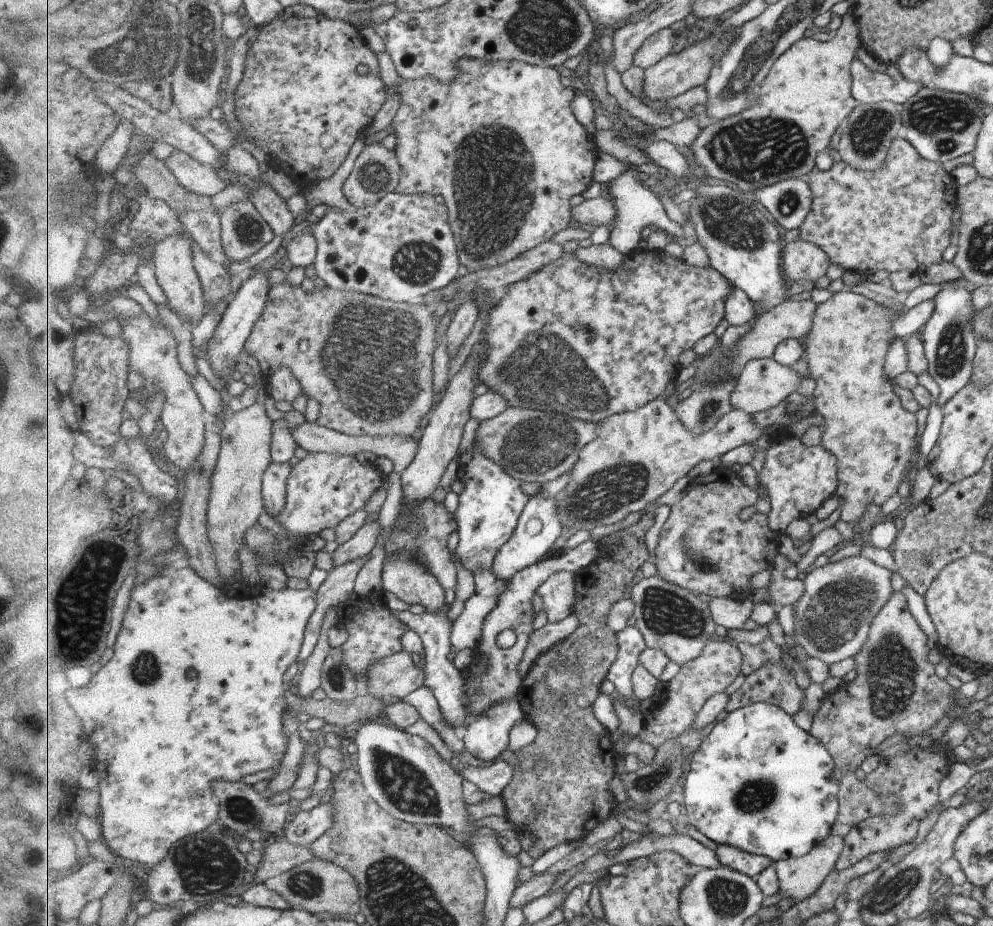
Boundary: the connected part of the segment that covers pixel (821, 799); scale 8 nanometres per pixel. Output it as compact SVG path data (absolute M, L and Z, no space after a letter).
M754 702L748 704L744 708L732 711L729 716L722 722L718 723L712 730L711 734L704 739L694 756L691 764L692 770L687 776L685 788L686 809L689 815L689 823L691 823L698 831L701 831L706 837L716 842L718 846L728 845L736 846L736 848L744 848L748 852L764 854L772 858L772 860L780 861L783 859L805 856L806 852L811 852L822 840L829 836L833 831L833 825L837 823L838 815L838 784L832 774L834 774L834 762L830 758L832 754L829 750L822 746L812 734L806 731L800 724L796 723L793 714L774 704L768 702Z

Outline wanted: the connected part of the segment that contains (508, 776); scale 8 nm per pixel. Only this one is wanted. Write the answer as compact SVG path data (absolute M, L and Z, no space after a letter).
M500 759L489 768L466 765L462 768L461 774L468 781L482 786L489 796L501 796L514 780L516 770L506 760Z

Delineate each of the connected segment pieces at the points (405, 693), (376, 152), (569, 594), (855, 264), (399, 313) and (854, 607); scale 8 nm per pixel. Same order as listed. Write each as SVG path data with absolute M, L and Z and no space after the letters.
M402 652L374 664L366 683L374 698L408 698L412 692L426 686L426 668L423 659Z
M382 142L365 148L357 158L355 167L348 177L343 190L346 199L359 208L379 204L386 196L397 191L402 179L402 166L396 151L387 148Z
M556 571L538 590L545 603L549 622L559 622L576 612L578 573Z
M897 137L892 142L882 170L864 172L841 161L825 172L814 168L808 178L813 192L813 207L802 226L801 239L820 245L829 254L831 264L866 276L878 270L886 270L890 275L909 270L921 276L927 268L943 261L942 254L950 246L954 232L954 184L942 164L923 158L907 139Z
M286 282L283 285L274 287L269 292L267 308L247 344L246 357L248 353L252 353L260 362L262 371L267 376L272 376L273 372L280 371L282 367L292 368L292 372L296 374L300 384L304 384L306 396L319 402L321 409L319 418L315 422L318 422L321 426L326 426L350 436L382 436L382 438L406 436L406 438L412 438L418 432L418 428L422 426L428 412L432 412L432 406L434 406L434 353L441 343L441 341L436 340L438 325L441 320L435 318L434 315L434 309L429 308L428 304L421 301L399 302L386 300L386 298L380 296L374 299L372 294L364 294L364 292L358 292L358 290L337 290L329 285L306 291L302 288L302 284L292 286Z
M860 555L844 558L838 562L829 562L813 572L808 571L804 575L806 594L796 606L795 612L796 640L804 646L807 655L818 658L829 665L857 655L869 638L869 629L874 618L894 592L890 583L893 572Z

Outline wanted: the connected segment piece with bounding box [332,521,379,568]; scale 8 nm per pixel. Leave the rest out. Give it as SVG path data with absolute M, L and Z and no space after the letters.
M376 521L366 524L353 540L344 544L332 554L335 559L335 566L340 568L348 561L368 556L376 548L378 529L379 525Z

